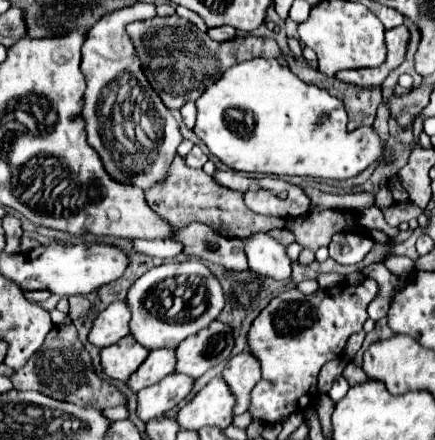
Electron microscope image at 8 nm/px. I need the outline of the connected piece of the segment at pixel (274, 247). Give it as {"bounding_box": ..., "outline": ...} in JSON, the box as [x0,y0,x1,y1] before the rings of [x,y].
{"bounding_box":[244,233,290,281],"outline":[[[268,233],[252,235],[246,241],[244,249],[250,269],[258,275],[272,277],[276,281],[284,281],[290,277],[290,259],[286,255],[286,249]]]}

